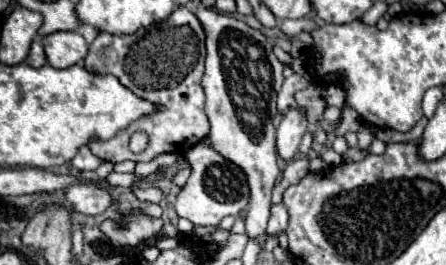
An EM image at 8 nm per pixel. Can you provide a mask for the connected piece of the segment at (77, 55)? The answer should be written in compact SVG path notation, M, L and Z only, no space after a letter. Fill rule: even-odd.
M76 30L48 34L42 40L42 44L44 44L44 52L46 52L46 58L48 58L48 64L52 68L74 66L88 52L88 46L86 46L82 34L76 32Z

